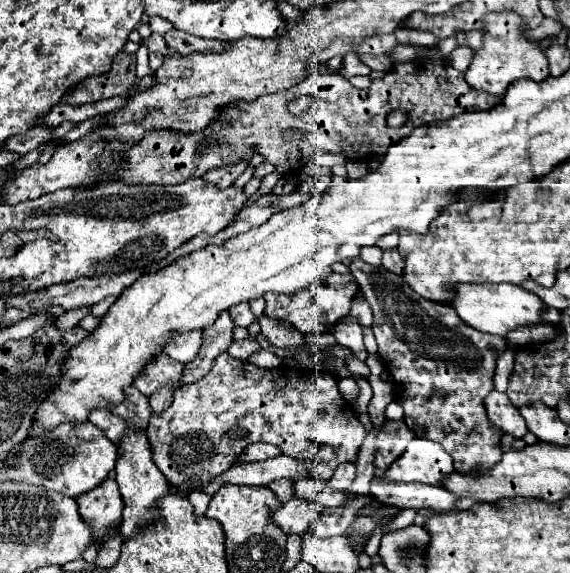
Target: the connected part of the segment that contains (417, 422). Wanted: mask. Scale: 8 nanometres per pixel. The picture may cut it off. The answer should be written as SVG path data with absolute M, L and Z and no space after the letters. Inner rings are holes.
M361 258L351 262L351 272L363 290L367 302L373 308L373 334L379 344L379 356L387 366L389 374L393 376L395 384L395 398L405 410L405 424L417 438L427 438L433 442L441 442L441 446L449 448L453 456L453 466L461 474L469 474L471 470L487 472L501 460L499 438L503 436L485 414L483 398L493 390L493 374L497 366L497 358L507 350L507 340L501 336L485 334L465 326L457 312L439 302L431 302L421 298L399 274L385 270L383 266L365 264Z

